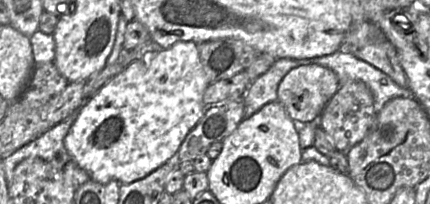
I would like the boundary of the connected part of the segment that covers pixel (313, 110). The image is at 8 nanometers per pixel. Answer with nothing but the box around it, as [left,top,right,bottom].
[277,64,338,124]

